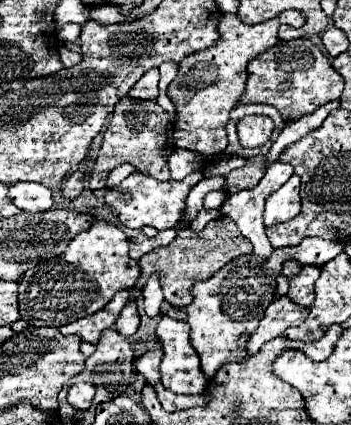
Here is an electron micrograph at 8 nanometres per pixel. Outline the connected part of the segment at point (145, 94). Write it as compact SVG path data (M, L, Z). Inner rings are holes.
M149 70L149 74L145 74L131 90L129 90L129 96L131 98L141 98L141 100L155 100L157 94L159 94L159 70Z

